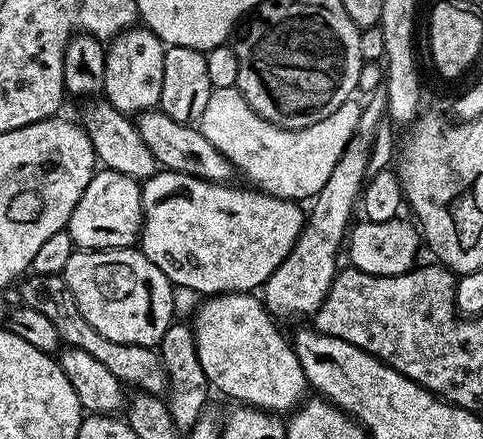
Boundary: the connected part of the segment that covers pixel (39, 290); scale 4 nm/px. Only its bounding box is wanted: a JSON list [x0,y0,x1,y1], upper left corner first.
[19,273,168,397]

